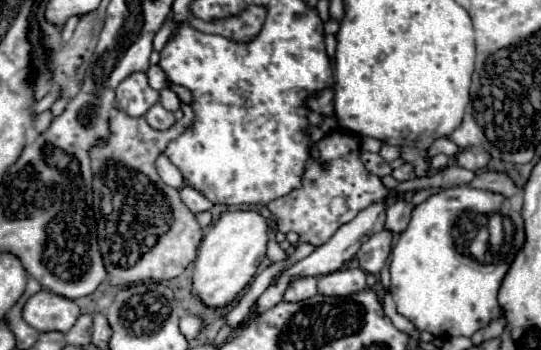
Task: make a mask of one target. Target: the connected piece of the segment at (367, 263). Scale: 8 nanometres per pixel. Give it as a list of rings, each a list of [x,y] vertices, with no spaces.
[[[387,229],[369,237],[361,245],[361,249],[357,251],[357,259],[359,259],[361,269],[377,275],[383,269],[383,265],[387,263],[387,257],[391,253],[391,241],[393,241],[393,235]]]

